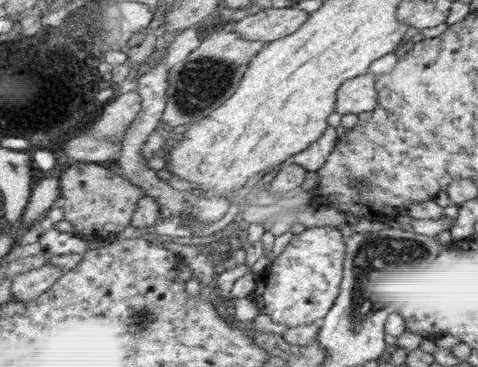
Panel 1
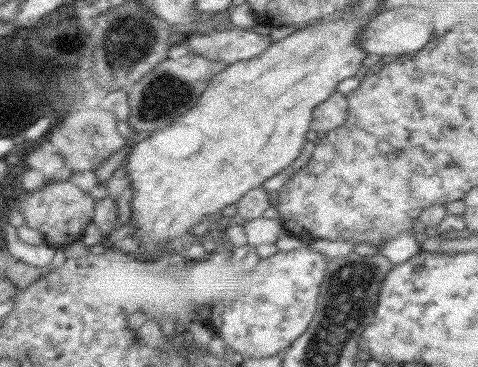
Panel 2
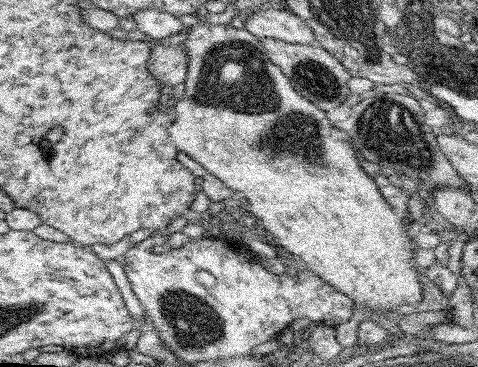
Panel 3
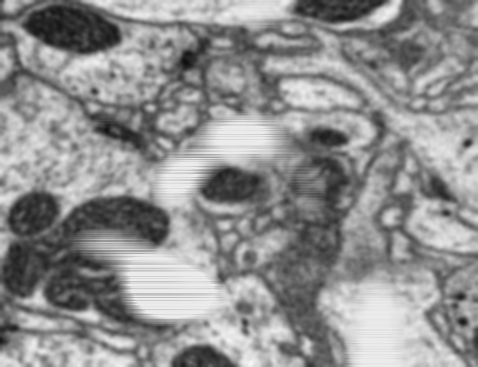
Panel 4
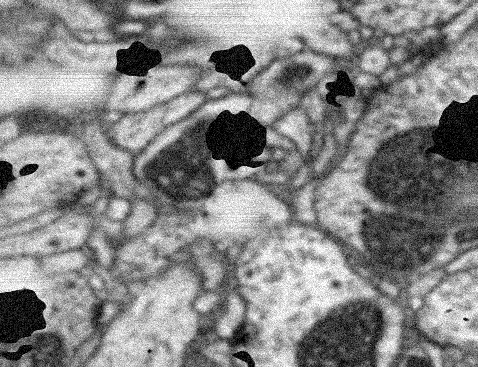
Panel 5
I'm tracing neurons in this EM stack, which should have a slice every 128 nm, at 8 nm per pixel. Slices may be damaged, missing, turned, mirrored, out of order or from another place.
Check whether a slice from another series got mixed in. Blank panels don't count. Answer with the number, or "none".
none

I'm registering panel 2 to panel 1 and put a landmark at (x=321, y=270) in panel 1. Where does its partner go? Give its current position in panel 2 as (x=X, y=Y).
(x=295, y=288)

